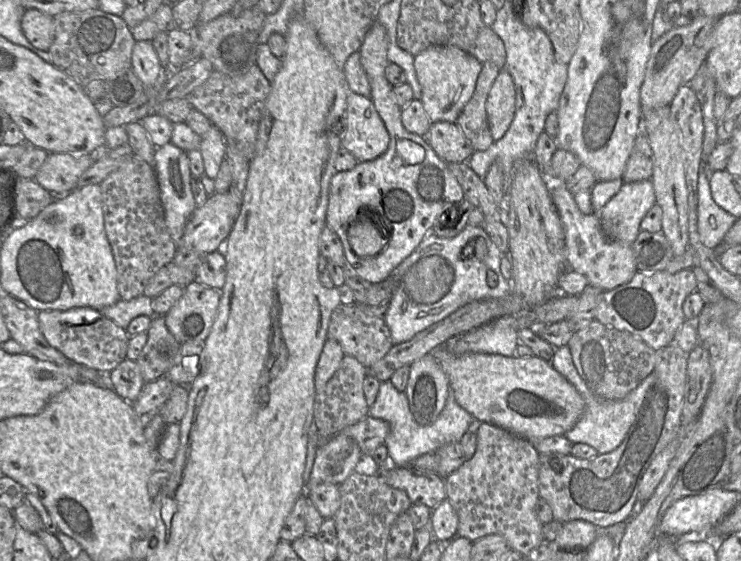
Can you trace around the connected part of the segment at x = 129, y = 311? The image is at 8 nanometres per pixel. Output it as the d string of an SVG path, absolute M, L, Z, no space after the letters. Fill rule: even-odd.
M139 296L128 301L120 298L115 304L104 307L100 313L124 330L127 330L129 323L140 315L155 316L152 299L146 296Z

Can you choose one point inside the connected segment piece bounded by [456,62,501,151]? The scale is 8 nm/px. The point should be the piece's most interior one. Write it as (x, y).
(473, 121)

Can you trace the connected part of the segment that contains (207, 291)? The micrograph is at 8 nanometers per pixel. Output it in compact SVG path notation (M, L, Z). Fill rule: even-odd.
M198 282L184 287L183 295L164 315L165 324L174 338L180 343L202 342L211 332L217 318L220 292Z

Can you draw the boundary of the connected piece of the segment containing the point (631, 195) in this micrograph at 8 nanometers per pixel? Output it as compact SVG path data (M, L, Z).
M651 179L623 182L620 190L598 213L607 239L632 245L641 230L643 217L655 201Z

